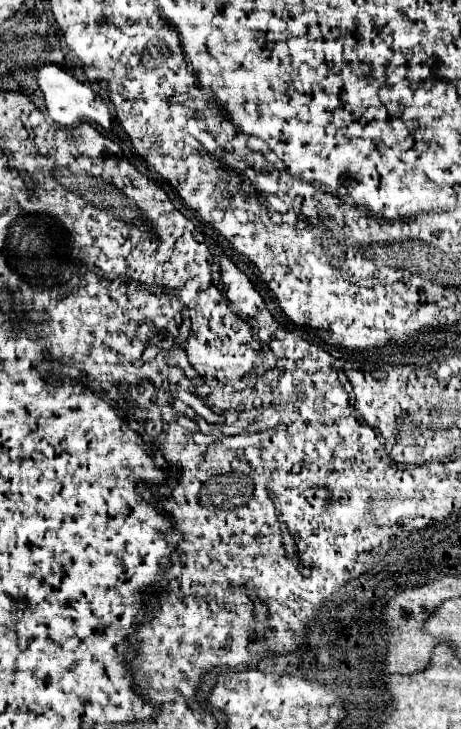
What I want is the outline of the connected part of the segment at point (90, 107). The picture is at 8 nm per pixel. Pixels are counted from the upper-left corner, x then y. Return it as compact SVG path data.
M42 64L36 70L36 76L38 76L38 86L40 86L40 90L44 94L44 100L46 100L48 114L50 114L50 118L54 122L58 122L62 126L76 126L78 122L88 120L92 124L98 124L104 130L110 130L110 112L108 112L108 106L102 100L102 96L92 90L92 86L78 82L72 74L64 72L56 64Z

